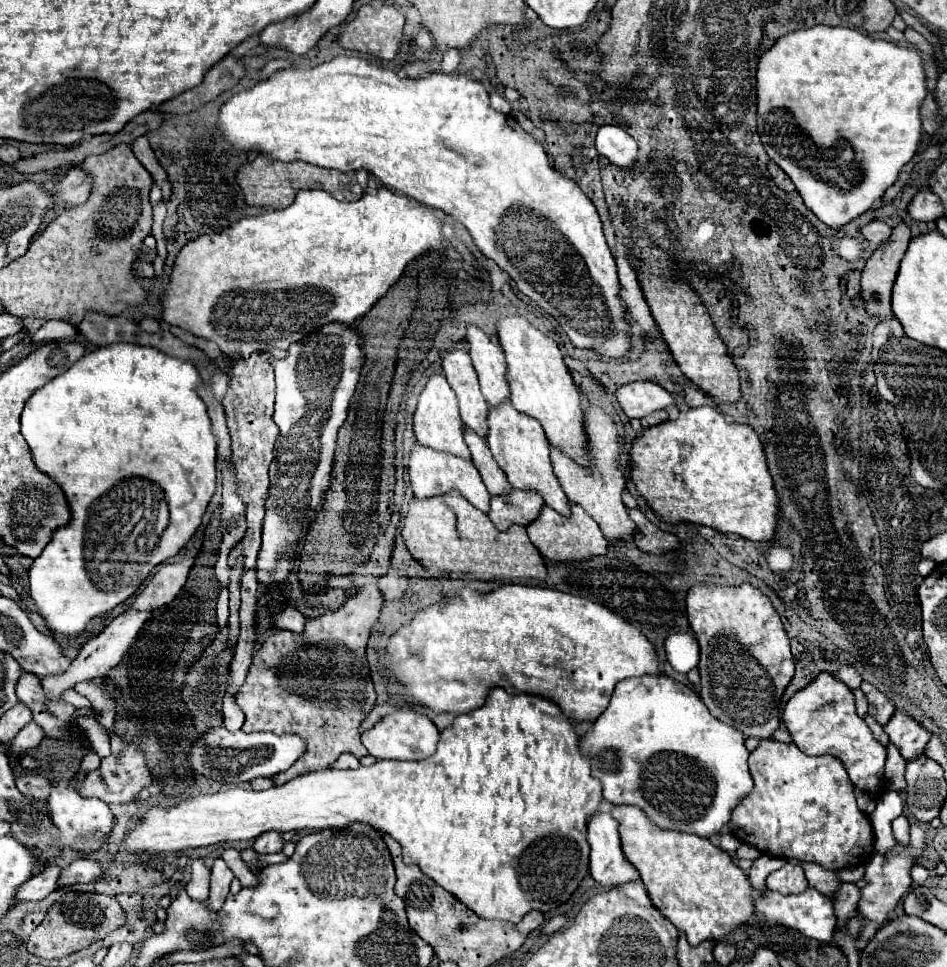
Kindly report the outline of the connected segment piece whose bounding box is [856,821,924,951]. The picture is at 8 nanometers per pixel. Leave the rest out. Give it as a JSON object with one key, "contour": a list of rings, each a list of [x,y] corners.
{"contour":[[[912,821],[910,825],[910,835],[912,835],[912,843],[910,847],[902,847],[902,845],[894,845],[892,851],[888,855],[878,855],[874,853],[866,865],[866,879],[870,881],[864,889],[862,889],[862,899],[858,903],[858,913],[862,913],[862,917],[866,917],[866,929],[862,929],[862,937],[858,937],[856,945],[862,951],[866,947],[866,943],[876,935],[876,931],[888,921],[890,913],[896,909],[898,901],[906,895],[906,891],[912,885],[912,877],[910,877],[910,867],[916,865],[918,857],[922,855],[922,847],[924,847],[924,829],[920,827],[918,821]]]}

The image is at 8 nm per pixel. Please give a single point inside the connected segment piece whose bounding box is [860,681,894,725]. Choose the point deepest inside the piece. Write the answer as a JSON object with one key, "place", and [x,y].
{"place":[879,707]}

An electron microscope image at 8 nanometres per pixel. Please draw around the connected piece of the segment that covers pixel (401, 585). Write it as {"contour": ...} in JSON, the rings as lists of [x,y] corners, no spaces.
{"contour":[[[390,569],[388,575],[378,581],[378,589],[380,589],[380,593],[382,593],[386,603],[398,601],[404,595],[406,585],[408,585],[408,579],[406,577],[398,577],[394,569]]]}

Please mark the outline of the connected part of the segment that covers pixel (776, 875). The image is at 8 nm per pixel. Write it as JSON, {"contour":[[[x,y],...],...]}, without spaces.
{"contour":[[[786,863],[782,869],[768,875],[766,885],[770,891],[778,891],[782,895],[802,893],[808,889],[808,881],[804,877],[804,869],[800,865]]]}

